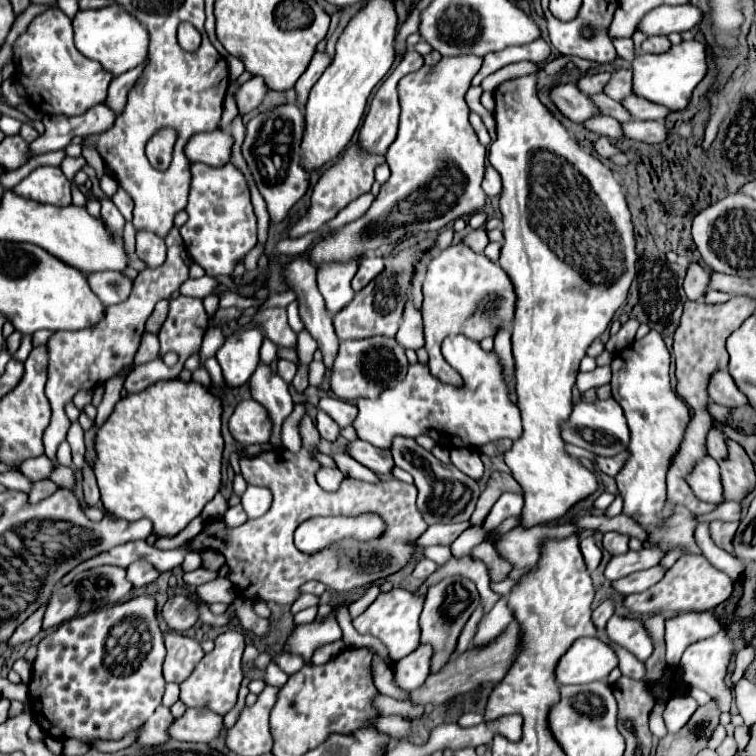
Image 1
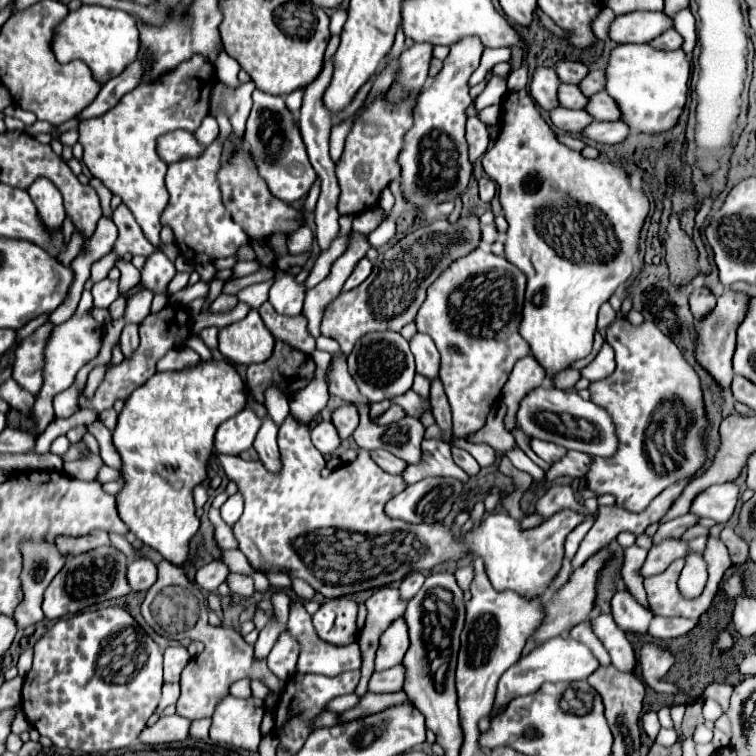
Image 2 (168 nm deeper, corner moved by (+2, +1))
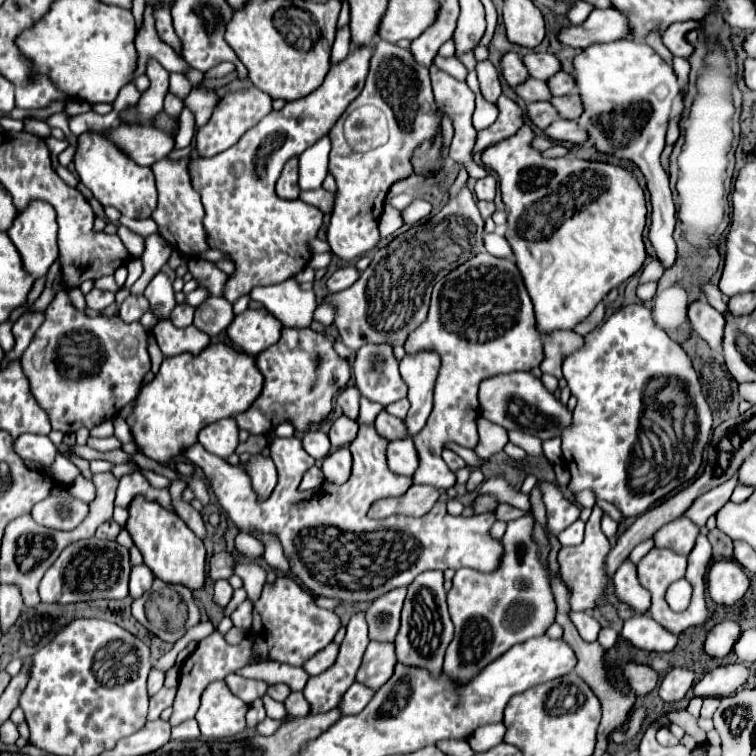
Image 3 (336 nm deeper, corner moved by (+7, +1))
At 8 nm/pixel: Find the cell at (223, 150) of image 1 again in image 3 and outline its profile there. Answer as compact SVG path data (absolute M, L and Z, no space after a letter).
M119 125L109 129L109 137L139 165L153 165L169 157L175 149L173 135L151 125Z

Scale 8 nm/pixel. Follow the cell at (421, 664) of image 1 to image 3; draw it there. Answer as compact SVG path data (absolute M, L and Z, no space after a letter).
M353 683L351 689L347 689L347 693L343 695L343 699L339 703L339 709L343 711L343 715L355 715L371 701L371 697L375 693L377 693L377 689L367 689L365 685Z

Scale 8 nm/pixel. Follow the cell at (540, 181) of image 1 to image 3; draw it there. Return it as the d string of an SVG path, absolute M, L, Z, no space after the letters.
M523 125L513 137L503 139L485 151L481 151L481 161L485 169L499 177L501 199L507 207L507 233L519 267L527 293L535 307L535 327L541 337L565 329L573 331L589 313L597 307L605 295L635 275L645 261L645 195L631 173L613 163L583 161L571 157L547 159L531 147L535 133L529 125Z

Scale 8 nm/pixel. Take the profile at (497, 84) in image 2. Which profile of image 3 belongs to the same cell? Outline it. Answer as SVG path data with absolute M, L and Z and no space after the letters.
M479 61L477 63L479 73L479 85L481 85L481 95L489 101L489 103L497 103L499 95L501 95L501 81L499 81L499 73L495 73L491 67L495 67L491 61Z

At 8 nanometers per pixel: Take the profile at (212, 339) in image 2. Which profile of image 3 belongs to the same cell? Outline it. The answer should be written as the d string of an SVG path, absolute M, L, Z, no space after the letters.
M209 297L197 307L193 325L199 331L207 333L209 337L215 337L229 325L229 321L233 317L235 317L233 315L233 305L227 299L223 299L223 297Z

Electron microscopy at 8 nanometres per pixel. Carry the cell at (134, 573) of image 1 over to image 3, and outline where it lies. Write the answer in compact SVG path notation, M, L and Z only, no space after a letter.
M137 565L131 569L131 581L129 581L129 595L133 599L141 597L145 591L151 589L151 583L153 583L153 573L147 565Z

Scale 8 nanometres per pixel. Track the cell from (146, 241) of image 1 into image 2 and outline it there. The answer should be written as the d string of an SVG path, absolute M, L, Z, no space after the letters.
M154 253L148 257L144 269L142 269L142 283L152 293L164 293L168 295L168 283L176 275L176 267L172 261L168 261L166 255Z

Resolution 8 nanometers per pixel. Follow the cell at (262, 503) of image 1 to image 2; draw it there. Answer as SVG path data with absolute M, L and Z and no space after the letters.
M232 495L224 505L220 508L220 515L223 521L229 525L233 526L236 521L242 515L242 501L240 501L240 495Z

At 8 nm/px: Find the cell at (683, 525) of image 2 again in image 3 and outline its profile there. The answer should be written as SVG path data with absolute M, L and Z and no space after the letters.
M737 475L731 477L729 481L725 481L723 485L707 491L703 497L697 497L697 499L693 501L691 509L687 509L687 513L685 513L683 517L691 519L697 527L705 527L707 519L709 519L711 515L715 515L715 513L729 501L735 485L737 485Z

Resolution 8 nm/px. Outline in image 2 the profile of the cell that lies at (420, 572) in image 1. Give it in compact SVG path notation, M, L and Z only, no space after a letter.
M410 573L400 585L398 585L398 591L400 591L400 597L402 601L410 601L422 587L426 575L424 573Z

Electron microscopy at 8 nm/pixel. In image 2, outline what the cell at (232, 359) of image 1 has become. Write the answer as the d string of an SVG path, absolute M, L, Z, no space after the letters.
M250 309L250 313L242 321L224 327L218 341L222 355L238 365L266 361L272 355L276 343L274 335L268 331L256 309Z

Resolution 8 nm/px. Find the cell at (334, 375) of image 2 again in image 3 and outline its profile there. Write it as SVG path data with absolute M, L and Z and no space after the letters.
M345 387L341 389L339 397L337 397L337 405L343 409L343 413L351 419L357 419L357 413L359 413L359 399L361 399L361 393L357 387Z

